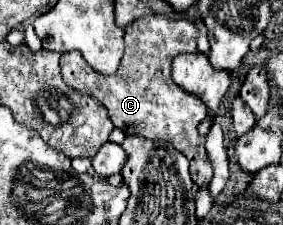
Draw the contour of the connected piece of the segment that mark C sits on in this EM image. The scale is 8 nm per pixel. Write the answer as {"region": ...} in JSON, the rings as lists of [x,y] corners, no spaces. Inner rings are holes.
{"region":[[[142,16],[126,26],[126,52],[120,68],[112,76],[94,72],[80,52],[62,54],[62,78],[78,90],[88,90],[108,110],[116,128],[122,126],[128,134],[140,134],[148,140],[164,140],[178,148],[190,160],[190,178],[198,188],[206,188],[212,180],[212,162],[204,148],[204,138],[198,134],[198,124],[206,120],[206,104],[186,90],[178,88],[170,78],[172,60],[178,54],[196,52],[196,26],[184,16],[162,18]]]}

